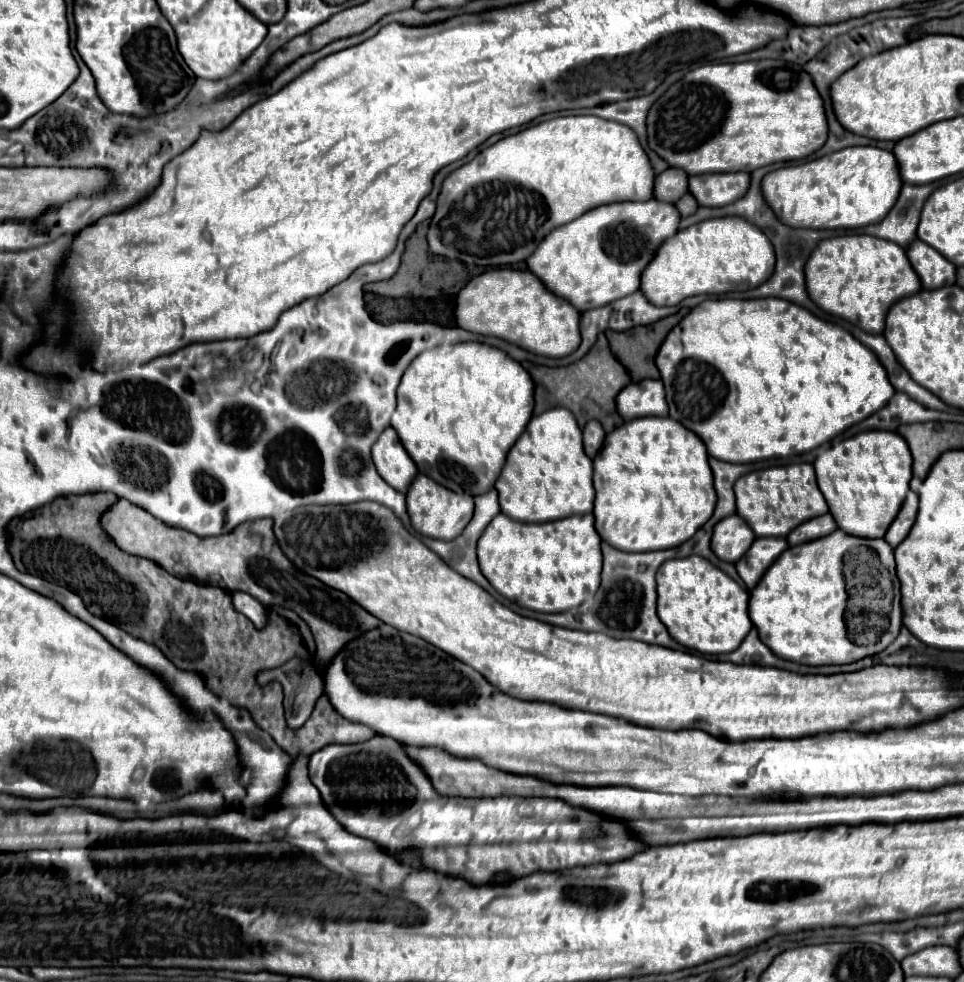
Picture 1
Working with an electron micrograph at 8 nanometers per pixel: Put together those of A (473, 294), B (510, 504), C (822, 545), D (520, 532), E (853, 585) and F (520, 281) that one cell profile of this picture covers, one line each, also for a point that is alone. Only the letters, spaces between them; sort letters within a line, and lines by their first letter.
A F
B
C E
D

